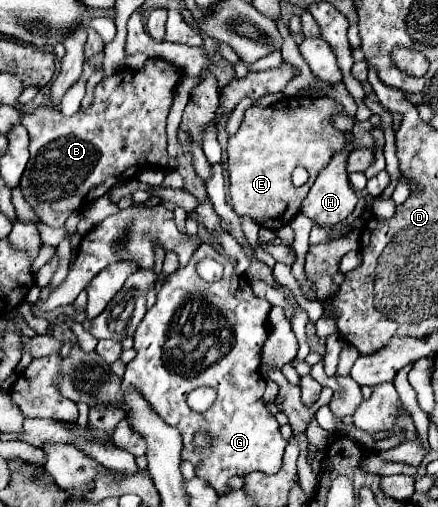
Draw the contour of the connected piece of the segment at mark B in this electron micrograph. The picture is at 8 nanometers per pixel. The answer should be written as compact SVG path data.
M149 58L143 70L119 70L117 74L101 80L93 90L93 102L87 110L79 110L73 116L63 116L61 110L51 108L49 104L35 108L30 114L21 114L21 124L29 130L31 138L31 158L27 168L21 176L21 192L27 204L33 208L35 216L53 226L61 228L65 220L83 208L83 200L95 188L95 198L107 194L117 182L127 182L135 178L145 168L173 168L173 160L167 154L167 136L165 136L165 122L169 108L173 104L173 92L181 78L179 68L171 62Z

